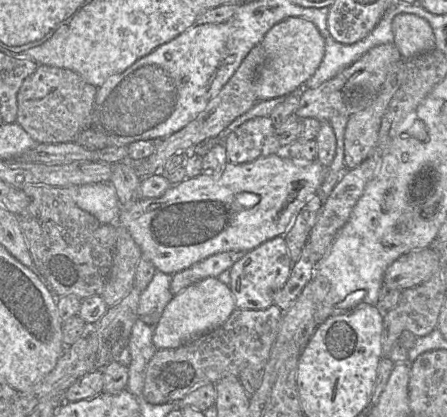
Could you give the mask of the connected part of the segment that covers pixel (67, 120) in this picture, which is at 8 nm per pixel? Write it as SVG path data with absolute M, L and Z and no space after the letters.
M38 65L35 72L23 81L18 91L16 122L38 143L74 142L83 130L91 127L97 89L70 69Z

